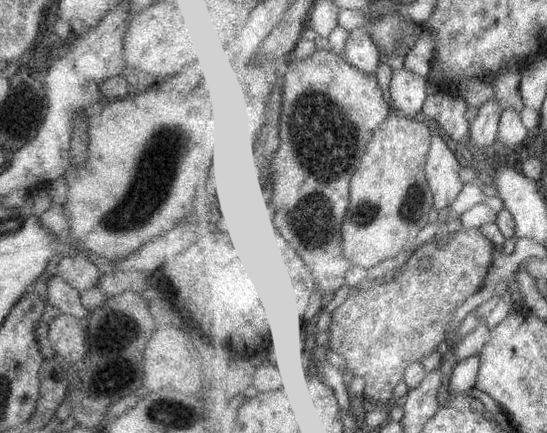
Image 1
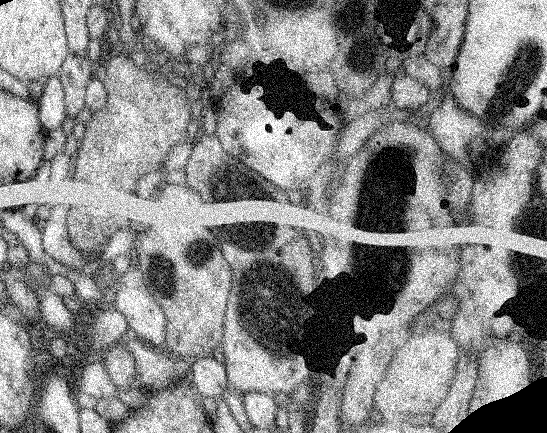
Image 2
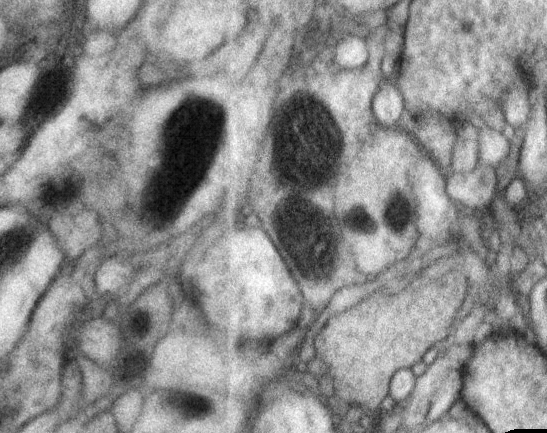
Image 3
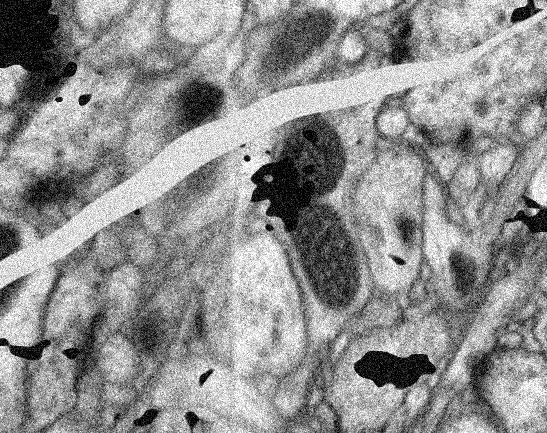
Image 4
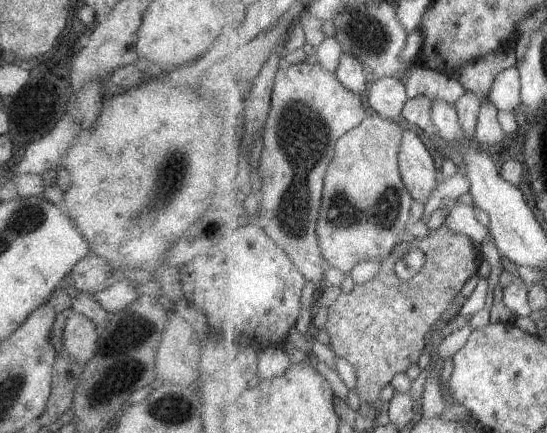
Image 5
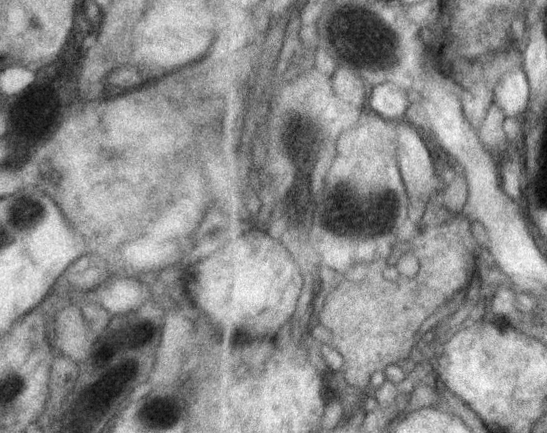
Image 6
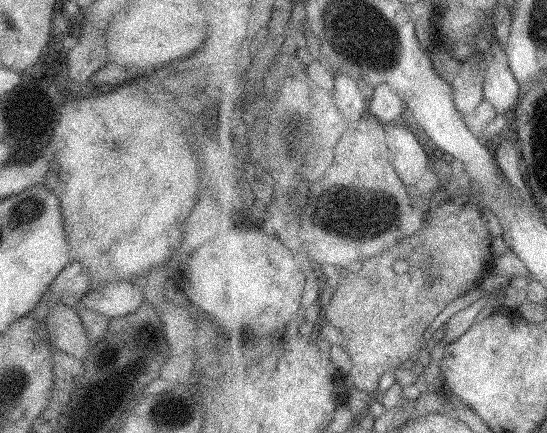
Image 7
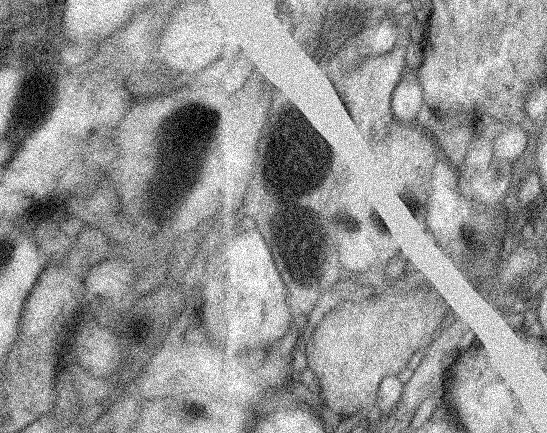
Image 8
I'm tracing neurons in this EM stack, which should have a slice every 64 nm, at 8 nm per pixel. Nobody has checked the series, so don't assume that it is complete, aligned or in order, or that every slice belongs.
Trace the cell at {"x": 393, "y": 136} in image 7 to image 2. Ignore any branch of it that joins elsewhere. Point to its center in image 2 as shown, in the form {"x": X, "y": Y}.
{"x": 140, "y": 313}

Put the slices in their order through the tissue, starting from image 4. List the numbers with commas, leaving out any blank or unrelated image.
4, 8, 3, 2, 1, 5, 6, 7

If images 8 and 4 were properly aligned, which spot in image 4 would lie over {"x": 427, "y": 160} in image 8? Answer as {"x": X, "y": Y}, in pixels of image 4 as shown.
{"x": 416, "y": 172}

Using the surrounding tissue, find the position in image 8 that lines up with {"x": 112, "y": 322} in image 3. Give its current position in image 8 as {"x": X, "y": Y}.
{"x": 105, "y": 327}

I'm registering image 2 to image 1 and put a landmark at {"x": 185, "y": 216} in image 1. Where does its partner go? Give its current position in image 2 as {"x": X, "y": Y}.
{"x": 335, "y": 193}

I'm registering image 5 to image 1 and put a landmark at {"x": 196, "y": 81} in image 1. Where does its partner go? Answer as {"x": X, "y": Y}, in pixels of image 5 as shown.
{"x": 212, "y": 70}

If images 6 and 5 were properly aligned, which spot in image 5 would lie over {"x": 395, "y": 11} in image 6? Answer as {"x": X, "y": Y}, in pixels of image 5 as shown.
{"x": 394, "y": 7}

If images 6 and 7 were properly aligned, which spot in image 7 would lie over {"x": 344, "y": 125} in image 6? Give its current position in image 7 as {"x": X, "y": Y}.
{"x": 344, "y": 132}

